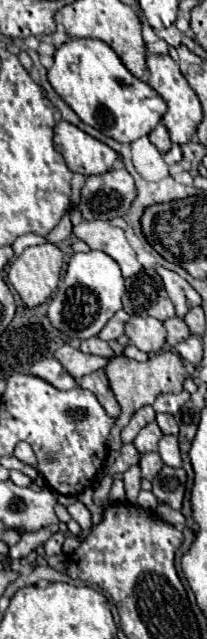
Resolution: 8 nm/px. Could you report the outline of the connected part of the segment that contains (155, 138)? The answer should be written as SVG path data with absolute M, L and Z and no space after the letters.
M157 124L157 128L149 134L149 140L157 146L157 150L159 152L169 152L169 148L171 148L171 140L169 140L169 132L167 132L167 128L163 126L163 124Z

